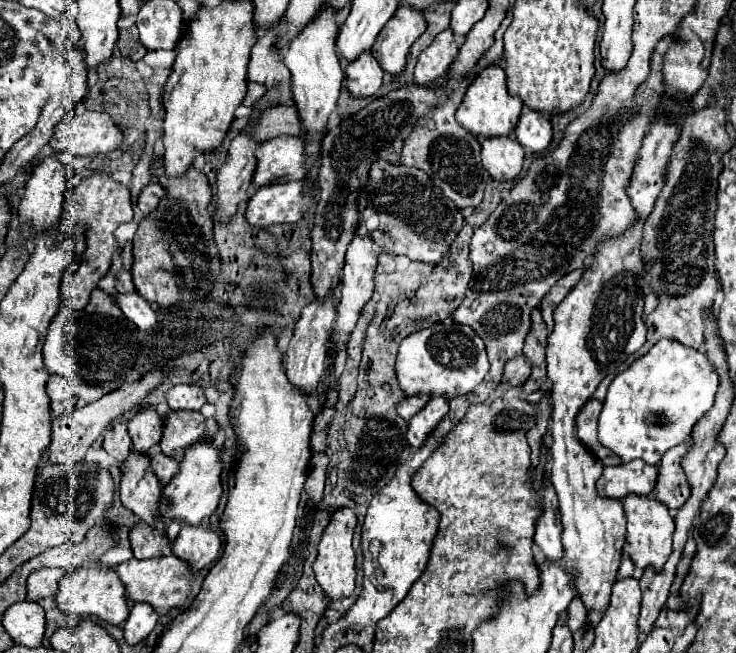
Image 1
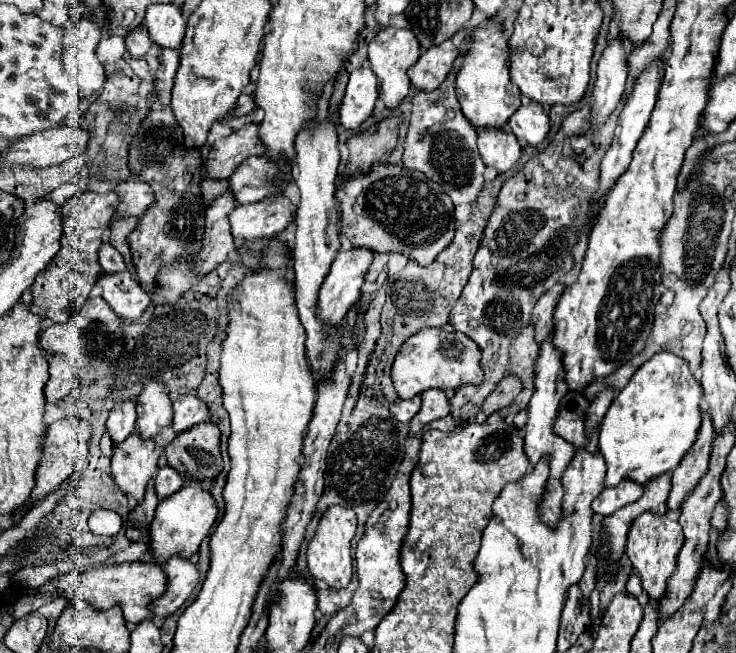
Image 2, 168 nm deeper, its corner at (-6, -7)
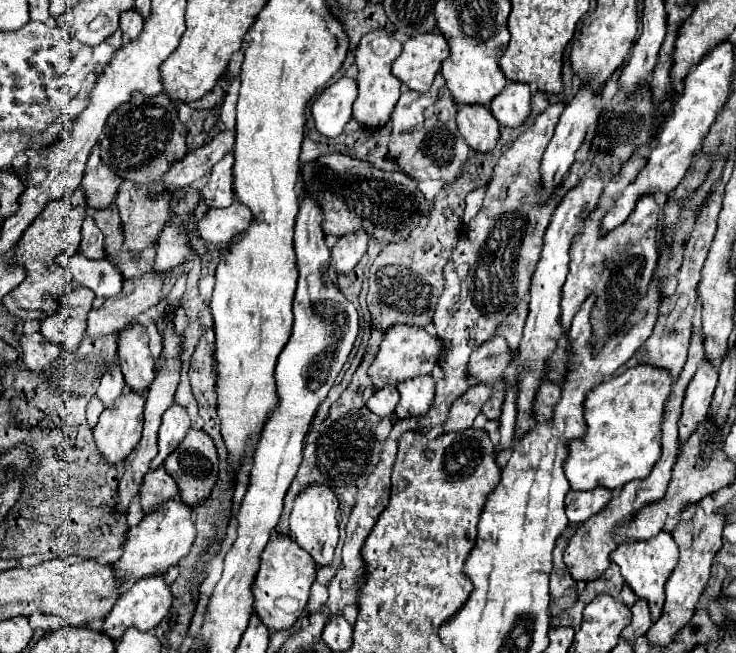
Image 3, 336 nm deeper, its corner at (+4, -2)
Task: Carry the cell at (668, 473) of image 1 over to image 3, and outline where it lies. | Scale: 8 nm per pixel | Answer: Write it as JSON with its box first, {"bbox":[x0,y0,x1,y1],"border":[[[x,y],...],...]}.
{"bbox":[678,363,718,447],"border":[[[702,363],[686,387],[686,395],[684,395],[684,403],[682,403],[682,415],[678,421],[680,447],[698,429],[698,425],[702,425],[708,419],[710,399],[712,399],[716,385],[718,385],[718,369],[706,367],[706,363]]]}

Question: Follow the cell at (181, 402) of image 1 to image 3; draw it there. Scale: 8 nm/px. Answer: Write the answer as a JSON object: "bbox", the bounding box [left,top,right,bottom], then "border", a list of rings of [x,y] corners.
{"bbox":[150,403,190,469],"border":[[[178,403],[170,405],[166,409],[166,413],[162,415],[162,425],[158,431],[158,449],[160,451],[154,457],[154,461],[150,463],[150,469],[156,469],[162,465],[166,455],[170,455],[170,451],[174,451],[174,447],[178,447],[178,443],[184,439],[188,429],[190,429],[188,409]]]}

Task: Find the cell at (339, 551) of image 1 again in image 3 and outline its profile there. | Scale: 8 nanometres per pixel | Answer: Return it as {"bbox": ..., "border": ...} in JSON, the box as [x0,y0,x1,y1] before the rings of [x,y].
{"bbox":[290,485,338,567],"border":[[[314,485],[306,491],[302,491],[302,495],[298,495],[292,515],[290,515],[290,537],[294,535],[294,541],[312,555],[312,559],[316,561],[318,567],[326,567],[332,563],[334,559],[334,549],[338,543],[338,499],[334,495],[334,491],[326,485]]]}

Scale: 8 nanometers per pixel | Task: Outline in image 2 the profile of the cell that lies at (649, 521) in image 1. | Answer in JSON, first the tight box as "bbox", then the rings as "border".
{"bbox":[626,512,684,600],"border":[[[644,512],[638,516],[628,532],[628,544],[626,544],[626,556],[636,568],[644,590],[652,600],[660,600],[666,592],[668,576],[676,570],[676,556],[680,552],[680,544],[684,544],[684,534],[678,522],[670,520],[668,516],[656,516],[650,512]]]}

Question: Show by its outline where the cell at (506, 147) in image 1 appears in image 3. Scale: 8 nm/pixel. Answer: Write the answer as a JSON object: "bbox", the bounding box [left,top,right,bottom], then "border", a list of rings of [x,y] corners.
{"bbox":[458,107,500,153],"border":[[[458,107],[458,131],[478,153],[490,153],[500,141],[500,125],[488,107]]]}

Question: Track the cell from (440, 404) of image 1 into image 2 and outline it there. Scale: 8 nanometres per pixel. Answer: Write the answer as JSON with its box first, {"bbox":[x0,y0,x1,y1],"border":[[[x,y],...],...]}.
{"bbox":[410,388,450,434],"border":[[[432,388],[428,392],[422,392],[422,406],[420,412],[410,420],[410,434],[418,434],[432,420],[444,418],[448,414],[450,414],[450,404],[442,390]]]}

